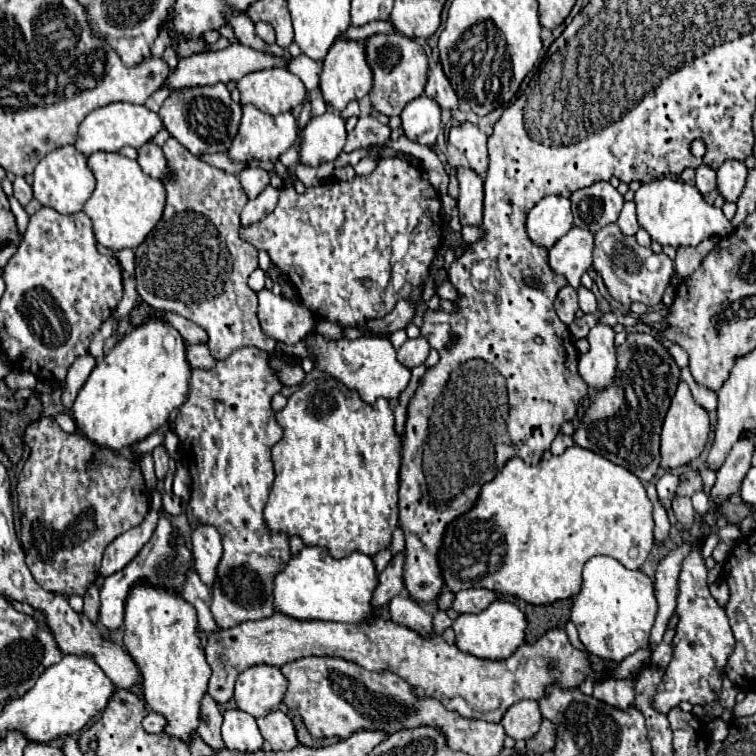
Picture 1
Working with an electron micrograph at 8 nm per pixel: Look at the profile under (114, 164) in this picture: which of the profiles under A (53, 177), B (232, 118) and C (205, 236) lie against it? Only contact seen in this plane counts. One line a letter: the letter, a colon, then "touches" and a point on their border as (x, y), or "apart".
A: touches (95, 184)
B: apart
C: touches (160, 217)

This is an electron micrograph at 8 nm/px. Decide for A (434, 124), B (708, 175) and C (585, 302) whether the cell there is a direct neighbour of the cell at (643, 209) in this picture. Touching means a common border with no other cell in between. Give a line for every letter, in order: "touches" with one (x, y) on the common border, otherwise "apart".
A: apart
B: touches (698, 189)
C: apart

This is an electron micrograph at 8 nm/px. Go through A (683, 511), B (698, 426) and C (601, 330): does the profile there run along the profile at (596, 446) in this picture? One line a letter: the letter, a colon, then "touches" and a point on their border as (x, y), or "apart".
A: apart
B: touches (662, 423)
C: touches (615, 371)

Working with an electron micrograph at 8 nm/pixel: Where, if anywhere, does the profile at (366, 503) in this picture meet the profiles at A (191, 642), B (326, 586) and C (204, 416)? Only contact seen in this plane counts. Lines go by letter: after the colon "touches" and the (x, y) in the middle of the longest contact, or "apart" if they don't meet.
A: apart
B: touches (343, 556)
C: touches (273, 480)

